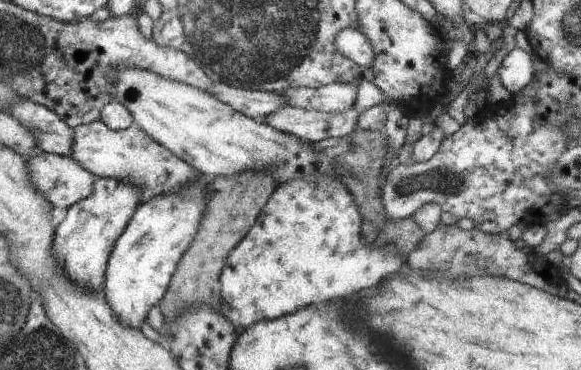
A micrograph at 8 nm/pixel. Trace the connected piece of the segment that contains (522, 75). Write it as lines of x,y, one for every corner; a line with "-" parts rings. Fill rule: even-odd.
515,47
504,57
497,73
502,85
511,95
519,93
526,85
529,85
535,73
531,54

